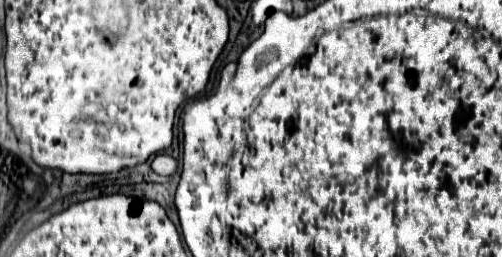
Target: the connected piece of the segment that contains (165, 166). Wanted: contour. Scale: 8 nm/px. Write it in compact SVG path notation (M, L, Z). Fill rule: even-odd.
M157 155L155 159L153 159L153 163L151 163L151 167L153 167L153 171L155 173L159 173L159 175L173 175L175 171L177 171L177 161L173 159L173 157L169 157L169 155Z

